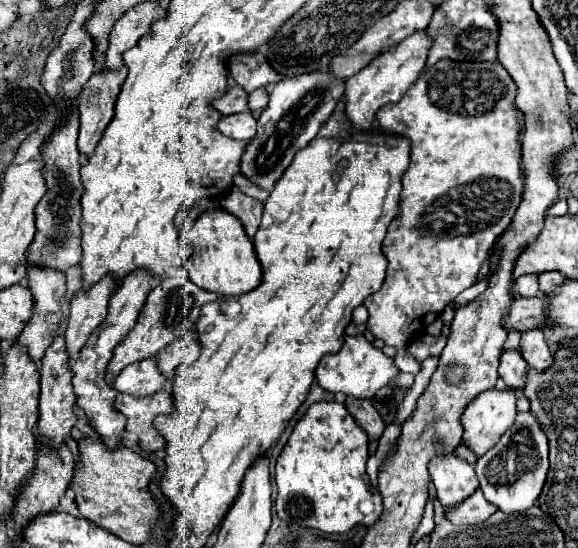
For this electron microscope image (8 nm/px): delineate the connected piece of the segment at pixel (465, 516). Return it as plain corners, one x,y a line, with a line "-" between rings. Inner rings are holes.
477,489
473,495
469,495
467,499
463,499
455,507
445,507
443,509
445,517
453,525
475,525
475,523
483,523
495,511
497,511
497,507
491,505
489,501
485,501
481,489

